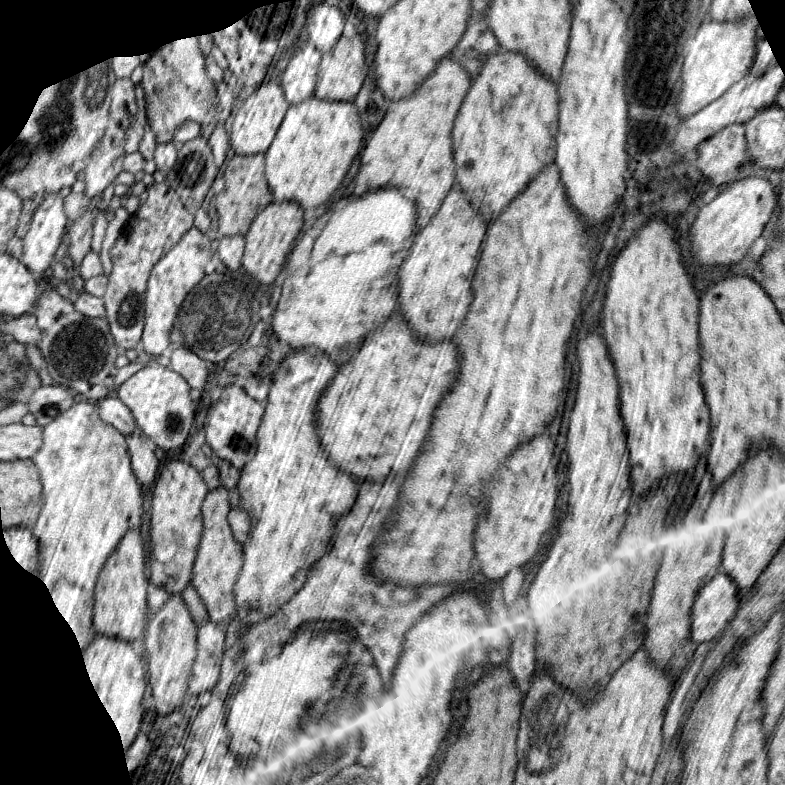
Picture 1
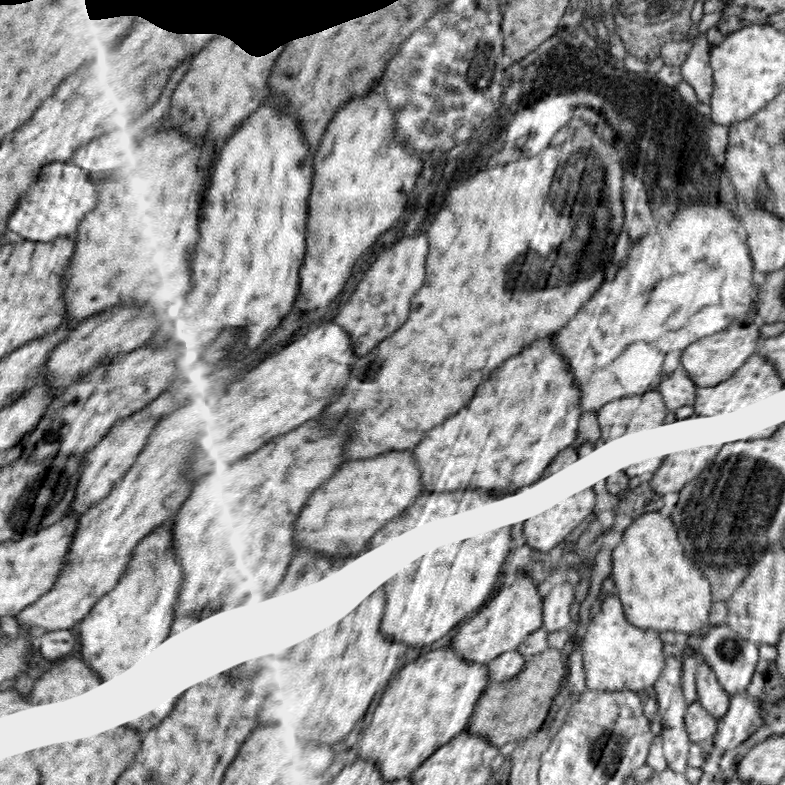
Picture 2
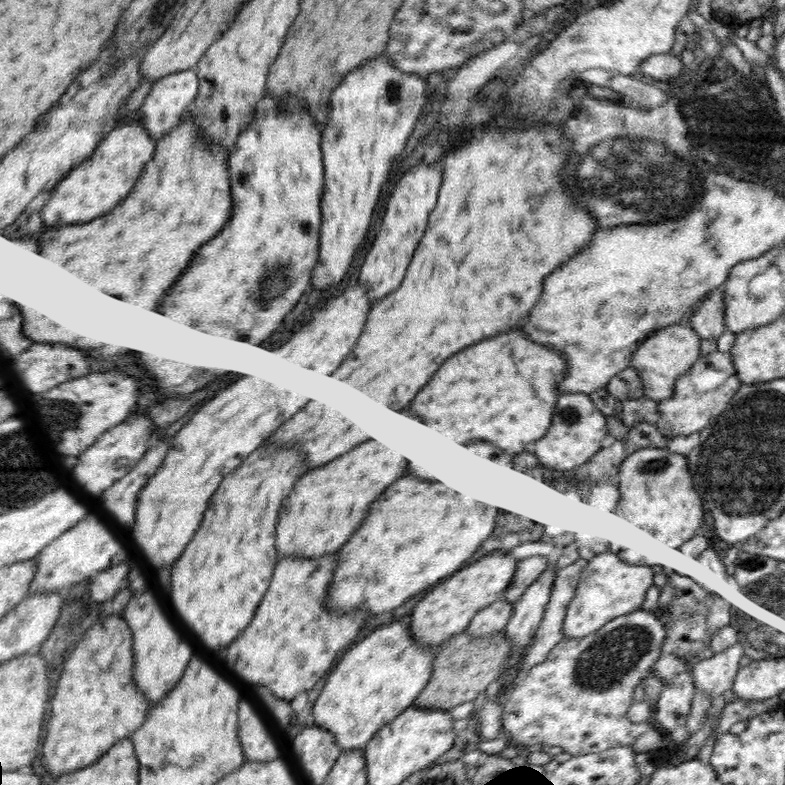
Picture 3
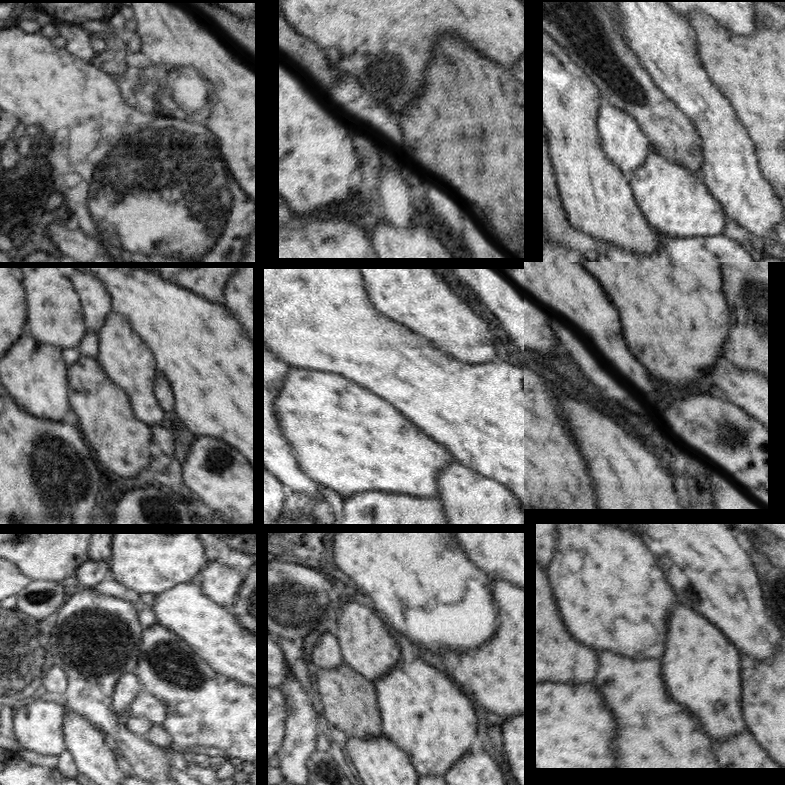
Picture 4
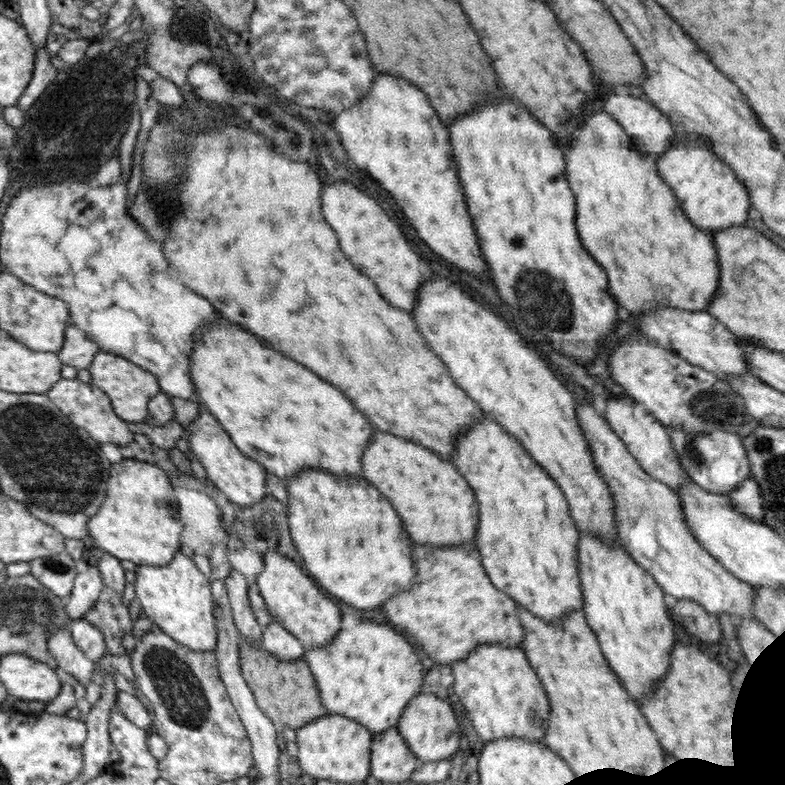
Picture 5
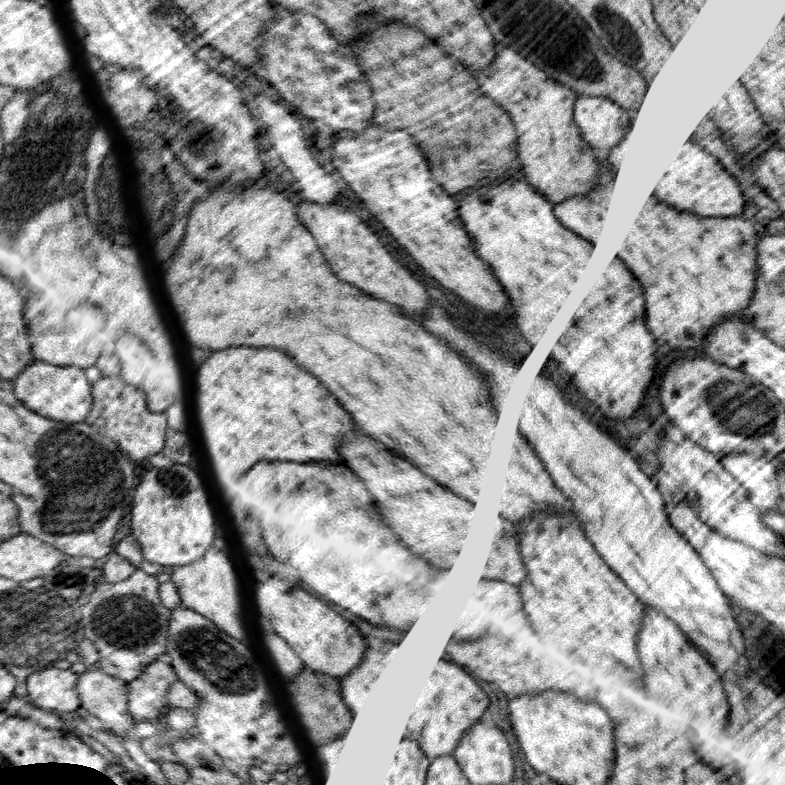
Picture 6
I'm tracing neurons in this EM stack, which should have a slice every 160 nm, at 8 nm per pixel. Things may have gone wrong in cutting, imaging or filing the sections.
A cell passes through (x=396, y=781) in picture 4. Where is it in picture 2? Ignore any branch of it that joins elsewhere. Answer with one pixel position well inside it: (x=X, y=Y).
(x=455, y=770)

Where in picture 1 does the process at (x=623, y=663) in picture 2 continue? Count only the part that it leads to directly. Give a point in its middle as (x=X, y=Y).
(x=171, y=279)

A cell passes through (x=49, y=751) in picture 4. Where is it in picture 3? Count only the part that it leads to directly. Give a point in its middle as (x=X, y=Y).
(x=767, y=678)

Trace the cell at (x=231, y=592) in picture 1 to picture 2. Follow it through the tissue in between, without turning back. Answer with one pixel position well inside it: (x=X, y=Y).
(x=629, y=422)

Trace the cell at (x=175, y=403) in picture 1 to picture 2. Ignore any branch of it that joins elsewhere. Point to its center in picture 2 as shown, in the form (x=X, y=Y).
(x=653, y=583)

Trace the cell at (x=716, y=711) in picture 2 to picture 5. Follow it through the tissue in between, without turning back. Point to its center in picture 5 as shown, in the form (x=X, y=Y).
(x=87, y=587)

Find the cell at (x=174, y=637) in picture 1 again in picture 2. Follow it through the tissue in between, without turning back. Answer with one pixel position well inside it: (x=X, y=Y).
(x=710, y=359)

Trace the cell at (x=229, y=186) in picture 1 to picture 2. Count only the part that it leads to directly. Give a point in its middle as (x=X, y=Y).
(x=509, y=710)

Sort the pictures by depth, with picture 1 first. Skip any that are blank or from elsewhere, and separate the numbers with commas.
1, 4, 6, 3, 5, 2

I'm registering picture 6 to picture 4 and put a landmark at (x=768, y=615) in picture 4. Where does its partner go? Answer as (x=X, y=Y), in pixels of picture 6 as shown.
(x=758, y=663)

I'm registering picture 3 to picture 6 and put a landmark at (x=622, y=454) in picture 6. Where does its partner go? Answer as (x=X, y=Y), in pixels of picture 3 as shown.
(x=164, y=450)

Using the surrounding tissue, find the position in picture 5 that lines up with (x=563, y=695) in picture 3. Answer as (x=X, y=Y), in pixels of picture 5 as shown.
(x=214, y=731)

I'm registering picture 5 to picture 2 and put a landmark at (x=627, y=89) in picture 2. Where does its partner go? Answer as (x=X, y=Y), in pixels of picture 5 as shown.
(x=113, y=59)

